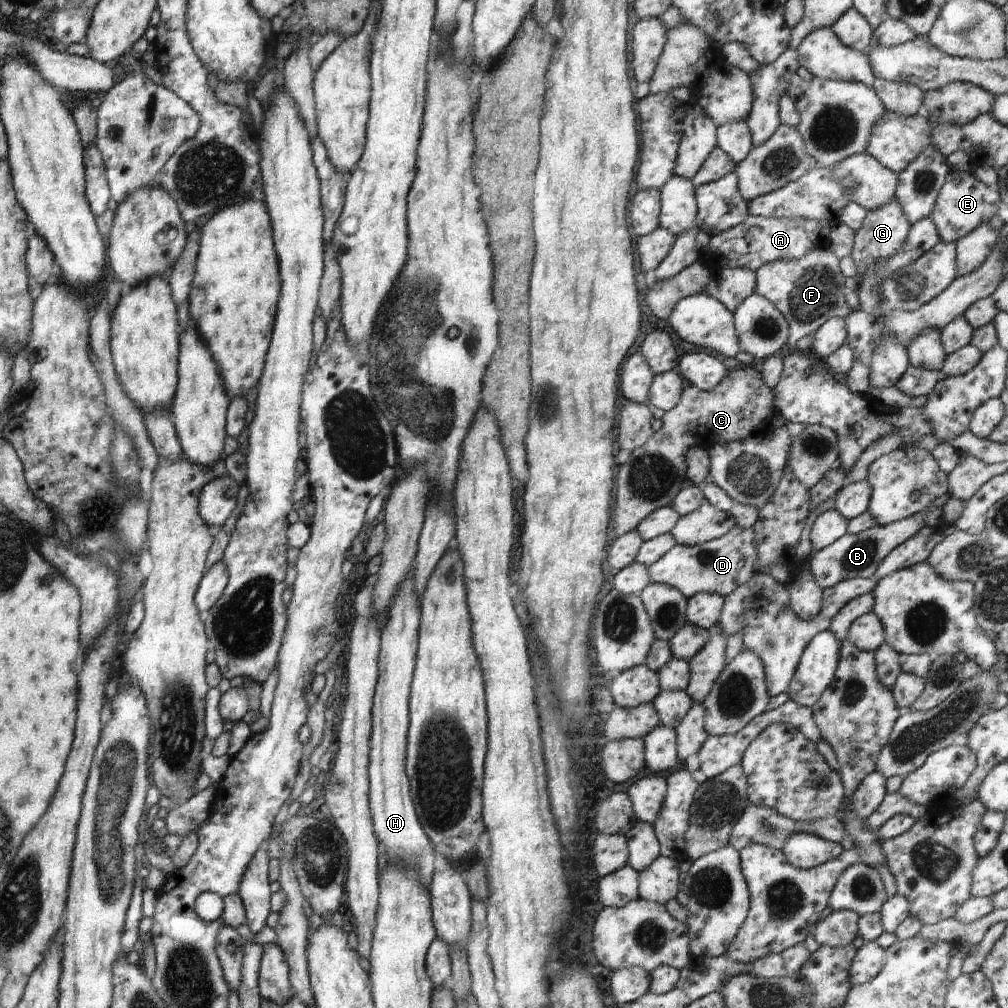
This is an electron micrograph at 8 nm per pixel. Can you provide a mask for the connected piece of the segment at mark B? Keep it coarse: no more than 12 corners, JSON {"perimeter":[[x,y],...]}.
{"perimeter":[[926,510],[855,535],[809,560],[826,590],[873,578],[891,550],[925,527]]}

